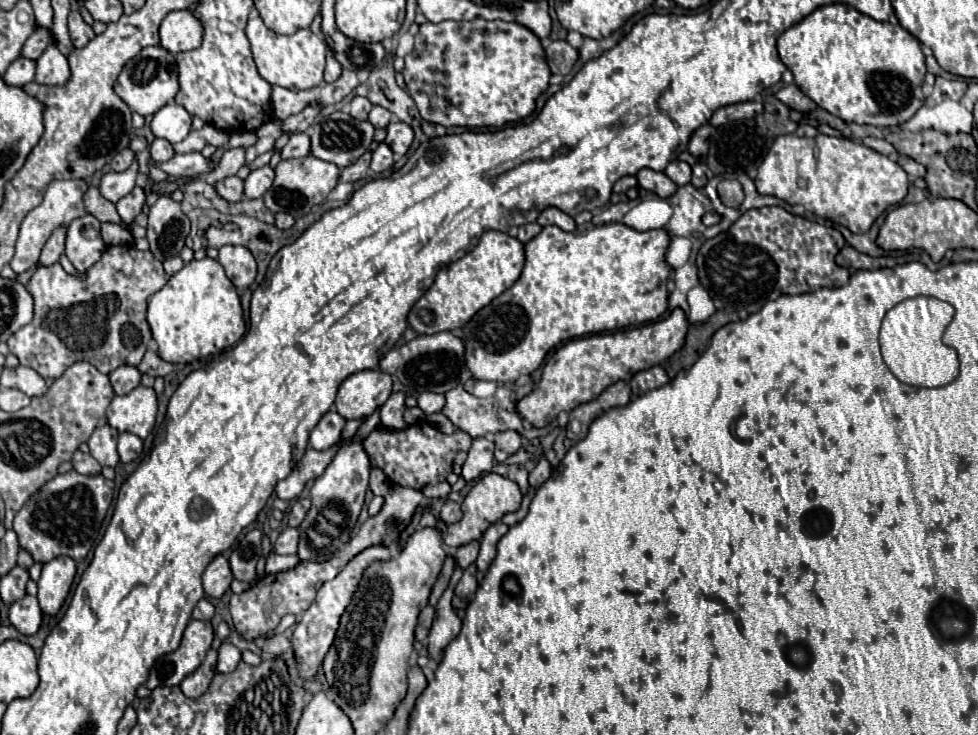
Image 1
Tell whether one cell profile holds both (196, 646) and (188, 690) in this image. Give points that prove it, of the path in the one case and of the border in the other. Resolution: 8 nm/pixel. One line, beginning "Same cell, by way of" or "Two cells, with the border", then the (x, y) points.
Two cells, with the border (180, 686), (181, 682), (191, 672), (194, 672), (203, 663), (203, 660), (206, 658), (207, 652), (214, 647)

